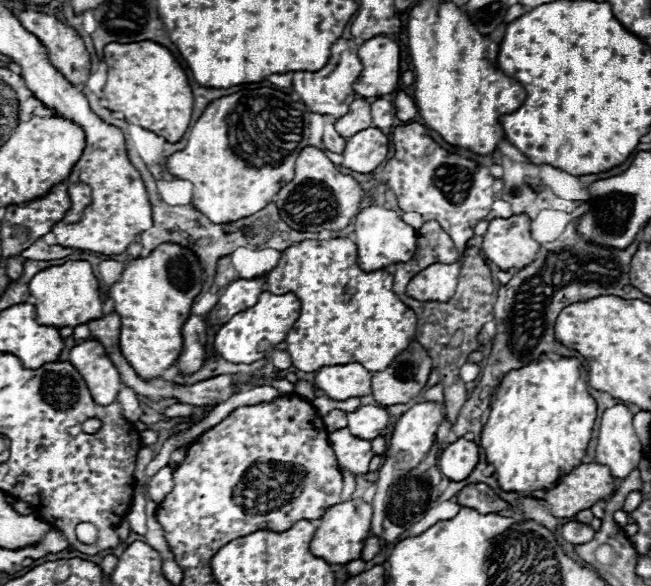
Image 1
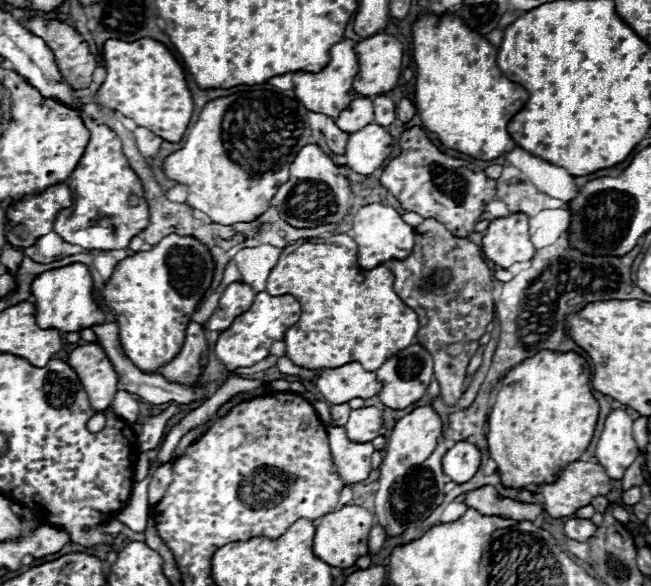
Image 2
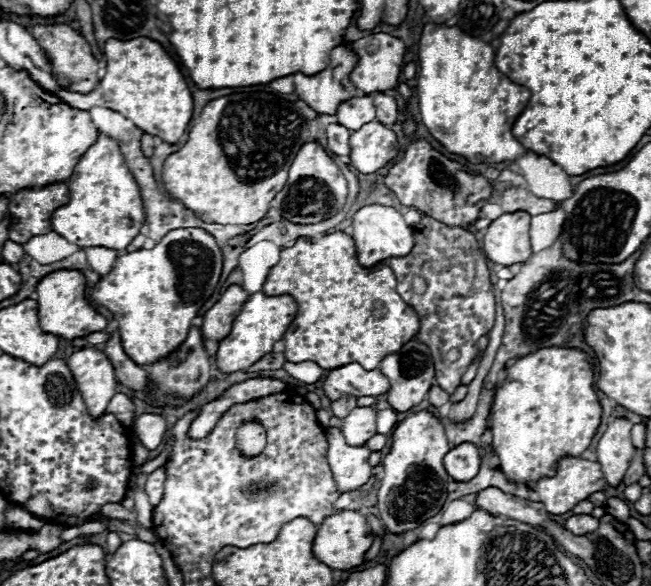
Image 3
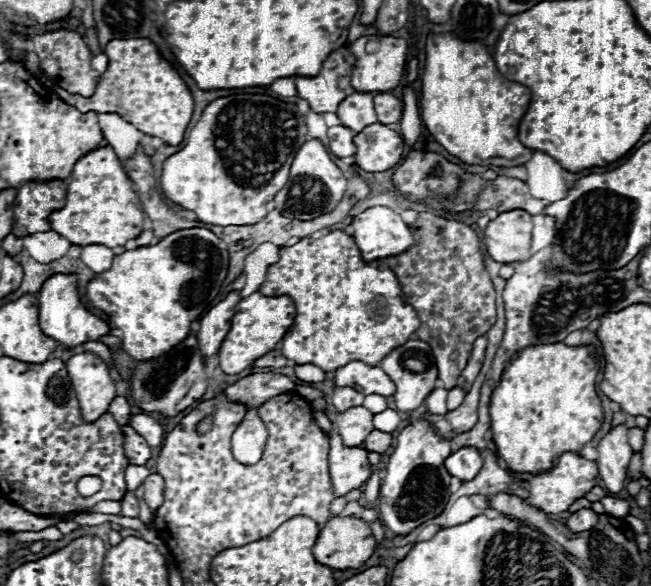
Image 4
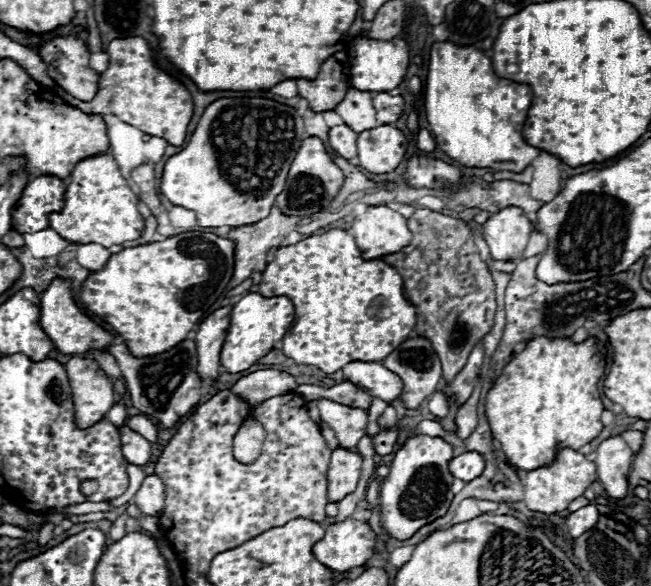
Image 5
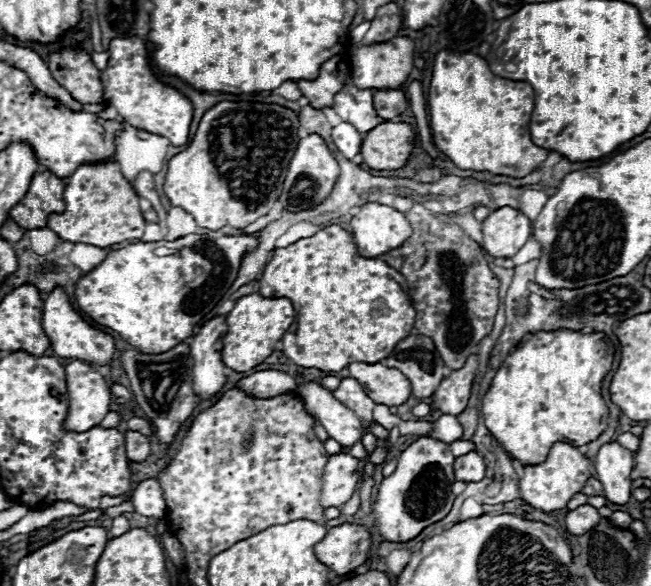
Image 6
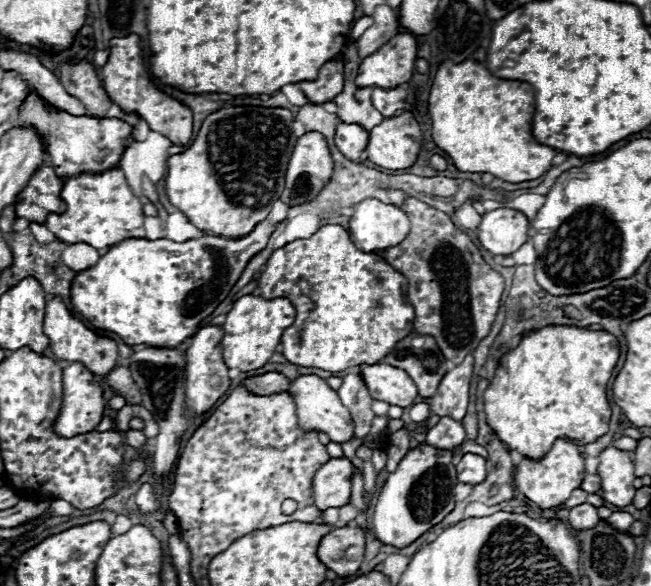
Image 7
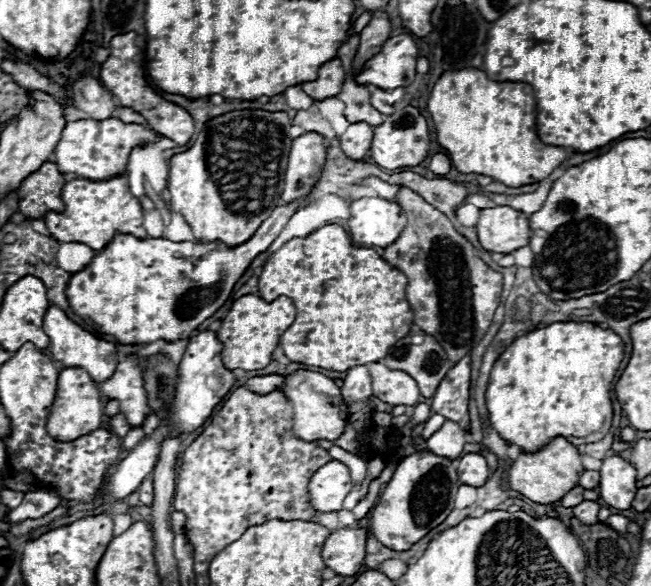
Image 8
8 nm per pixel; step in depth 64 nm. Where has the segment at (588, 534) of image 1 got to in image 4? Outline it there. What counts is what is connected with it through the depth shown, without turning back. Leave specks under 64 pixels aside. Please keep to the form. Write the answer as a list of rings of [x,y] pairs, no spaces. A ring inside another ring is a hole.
[[[582,508],[578,512],[574,512],[568,520],[566,520],[566,526],[572,534],[580,534],[584,530],[590,530],[598,524],[598,514],[592,510],[592,508]]]

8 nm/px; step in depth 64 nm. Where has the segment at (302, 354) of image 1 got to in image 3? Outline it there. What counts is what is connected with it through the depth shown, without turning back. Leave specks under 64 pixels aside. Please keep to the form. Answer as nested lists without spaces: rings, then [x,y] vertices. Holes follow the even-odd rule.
[[[332,232],[324,238],[298,238],[294,246],[280,252],[280,262],[270,268],[262,286],[264,294],[290,294],[298,302],[296,330],[286,330],[284,356],[288,362],[316,362],[324,370],[334,370],[350,362],[360,362],[366,370],[378,368],[382,358],[398,352],[420,330],[420,318],[396,292],[396,276],[384,266],[376,264],[364,268],[358,262],[354,238],[344,232]]]

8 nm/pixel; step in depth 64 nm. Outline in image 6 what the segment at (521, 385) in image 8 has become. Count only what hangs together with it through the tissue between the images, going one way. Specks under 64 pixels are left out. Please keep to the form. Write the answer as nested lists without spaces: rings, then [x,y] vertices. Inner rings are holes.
[[[540,330],[538,334],[532,334],[524,344],[506,356],[492,380],[492,386],[484,394],[482,410],[486,428],[504,446],[504,450],[522,464],[544,462],[554,442],[570,442],[578,448],[596,440],[608,426],[608,406],[602,398],[602,380],[612,370],[614,354],[616,346],[602,332],[580,334],[578,330]]]

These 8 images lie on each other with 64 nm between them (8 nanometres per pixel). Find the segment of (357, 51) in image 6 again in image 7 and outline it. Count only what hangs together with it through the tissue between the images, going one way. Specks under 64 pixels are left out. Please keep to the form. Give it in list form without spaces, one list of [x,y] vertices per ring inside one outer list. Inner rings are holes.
[[[396,34],[374,54],[362,60],[356,86],[394,88],[410,82],[416,62],[416,40],[412,34]]]

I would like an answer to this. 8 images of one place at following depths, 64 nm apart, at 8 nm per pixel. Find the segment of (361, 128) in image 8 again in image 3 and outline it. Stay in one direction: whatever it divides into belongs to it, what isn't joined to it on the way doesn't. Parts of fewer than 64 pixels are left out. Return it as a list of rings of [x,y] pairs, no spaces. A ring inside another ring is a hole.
[[[340,124],[326,126],[326,138],[328,138],[328,150],[336,156],[348,156],[350,154],[350,130],[346,130]]]

